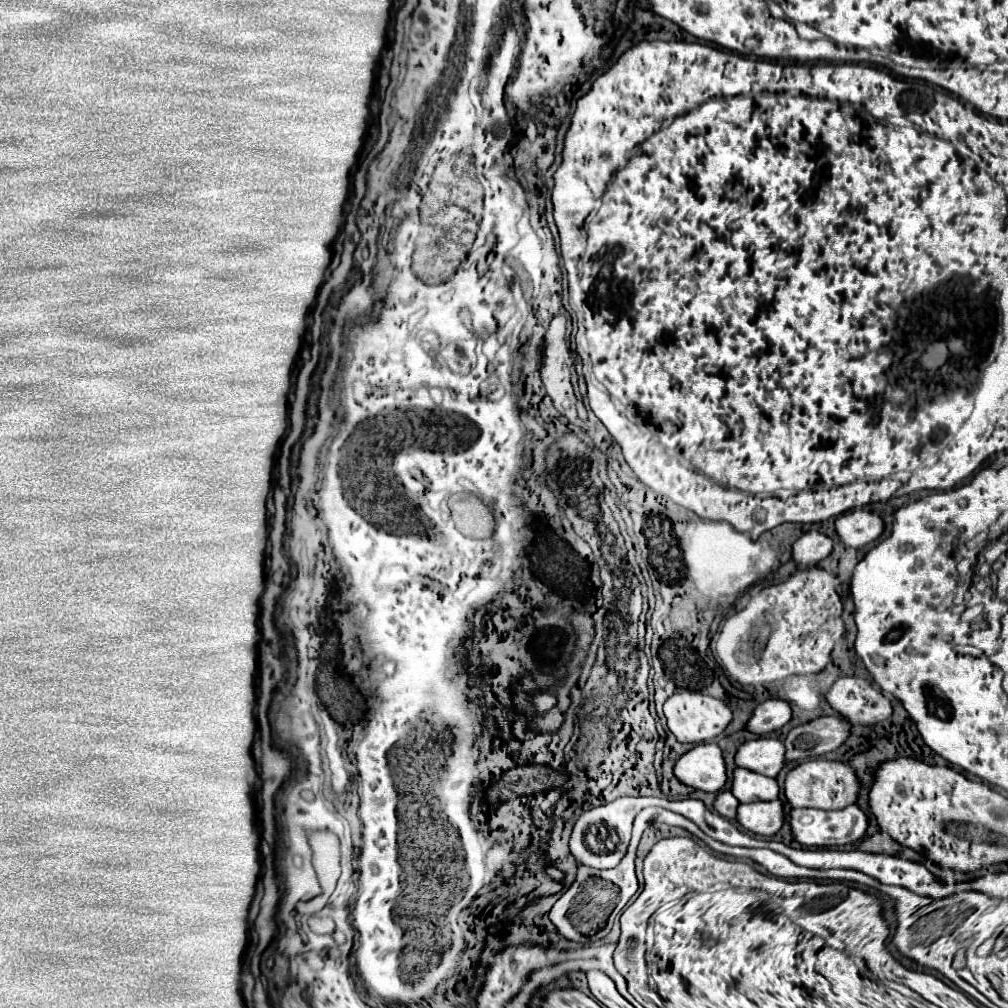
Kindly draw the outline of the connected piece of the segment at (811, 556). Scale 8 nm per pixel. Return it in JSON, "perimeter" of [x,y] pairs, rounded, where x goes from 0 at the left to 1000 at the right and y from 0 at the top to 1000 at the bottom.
{"perimeter":[[[803,526],[799,528],[789,540],[787,540],[787,554],[795,562],[811,560],[813,556],[820,554],[826,546],[826,534],[813,528],[813,526]]]}

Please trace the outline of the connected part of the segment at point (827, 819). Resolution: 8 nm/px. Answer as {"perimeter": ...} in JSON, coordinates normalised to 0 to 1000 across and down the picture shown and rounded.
{"perimeter":[[[844,798],[836,804],[789,802],[783,808],[783,815],[785,815],[785,823],[787,823],[789,833],[797,839],[836,839],[836,837],[852,833],[858,827],[858,823],[862,819],[862,810],[850,798]]]}

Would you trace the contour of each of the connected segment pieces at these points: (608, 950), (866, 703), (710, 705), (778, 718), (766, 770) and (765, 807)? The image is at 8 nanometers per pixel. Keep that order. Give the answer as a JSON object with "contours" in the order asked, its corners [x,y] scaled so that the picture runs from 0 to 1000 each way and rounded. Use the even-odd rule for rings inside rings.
{"contours":[[[[604,937],[604,938],[596,938],[594,940],[594,950],[590,950],[590,952],[582,952],[584,954],[584,960],[580,960],[580,964],[584,964],[584,962],[596,962],[596,964],[600,964],[604,970],[608,970],[610,972],[610,976],[612,976],[612,980],[614,980],[614,984],[618,984],[620,988],[624,986],[624,982],[622,982],[622,972],[618,972],[618,968],[612,964],[612,960],[610,960],[610,956],[608,956],[608,937]]],[[[850,671],[832,673],[820,694],[844,718],[872,718],[886,708],[884,694],[866,677]]],[[[678,685],[678,687],[668,688],[668,690],[660,696],[658,706],[660,706],[660,710],[662,710],[662,720],[664,720],[664,724],[672,730],[672,734],[674,734],[674,736],[686,736],[686,738],[693,738],[693,736],[707,734],[707,732],[713,730],[713,728],[723,720],[723,716],[727,714],[727,706],[725,706],[725,702],[721,700],[721,696],[717,696],[717,694],[713,694],[713,692],[707,692],[707,690],[693,688],[693,687],[684,687],[684,685]]],[[[761,694],[753,698],[741,716],[741,724],[749,728],[761,728],[775,720],[779,720],[785,714],[785,698],[779,694]]],[[[749,732],[739,736],[729,750],[733,762],[743,762],[759,770],[771,770],[779,760],[779,738],[773,732]]],[[[765,794],[765,796],[743,796],[735,798],[731,802],[731,813],[735,819],[747,827],[755,829],[767,829],[773,825],[773,821],[779,815],[777,796]]]]}

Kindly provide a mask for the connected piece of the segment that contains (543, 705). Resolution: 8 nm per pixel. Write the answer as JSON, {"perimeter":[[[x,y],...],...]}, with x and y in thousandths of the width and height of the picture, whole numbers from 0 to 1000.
{"perimeter":[[[547,685],[543,688],[529,690],[529,704],[531,704],[531,708],[537,708],[537,706],[545,704],[549,698],[551,698],[551,688]]]}

